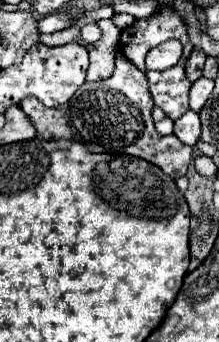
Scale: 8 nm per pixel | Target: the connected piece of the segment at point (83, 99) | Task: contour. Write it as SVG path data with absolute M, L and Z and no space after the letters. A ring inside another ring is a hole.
M122 53L116 57L114 75L106 81L86 81L74 97L60 107L44 107L38 99L24 99L20 109L34 123L38 137L42 139L70 139L82 143L92 153L126 153L146 159L160 167L168 177L176 179L186 175L190 161L194 159L194 147L180 143L174 135L160 135L154 129L152 119L152 95L148 91L148 79L144 71L132 65Z

